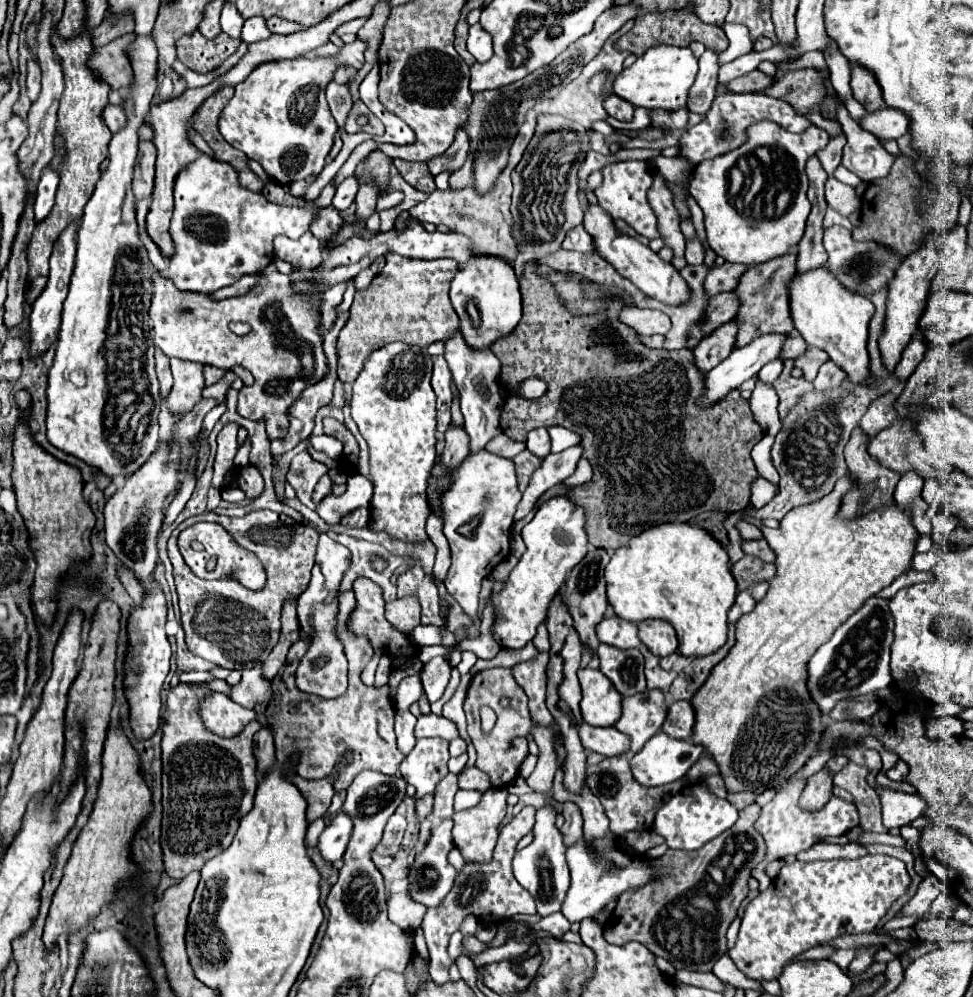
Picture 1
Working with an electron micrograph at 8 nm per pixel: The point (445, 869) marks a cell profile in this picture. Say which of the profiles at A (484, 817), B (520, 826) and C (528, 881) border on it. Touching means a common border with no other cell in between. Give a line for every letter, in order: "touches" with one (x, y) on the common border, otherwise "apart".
A: touches (451, 831)
B: touches (450, 887)
C: apart

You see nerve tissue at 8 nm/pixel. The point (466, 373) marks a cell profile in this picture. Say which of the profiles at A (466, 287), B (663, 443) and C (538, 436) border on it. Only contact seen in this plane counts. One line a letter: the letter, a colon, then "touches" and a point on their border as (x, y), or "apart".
A: touches (469, 344)
B: touches (500, 366)
C: apart

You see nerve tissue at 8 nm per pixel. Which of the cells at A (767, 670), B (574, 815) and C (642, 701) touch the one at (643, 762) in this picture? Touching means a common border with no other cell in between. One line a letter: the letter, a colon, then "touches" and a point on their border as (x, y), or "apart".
A: touches (697, 744)
B: apart
C: touches (646, 742)

